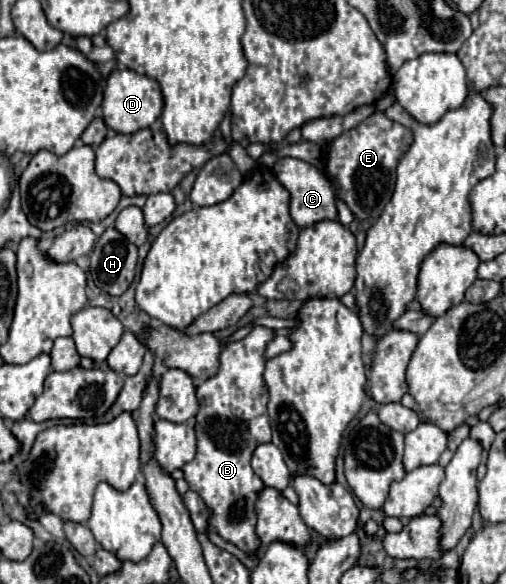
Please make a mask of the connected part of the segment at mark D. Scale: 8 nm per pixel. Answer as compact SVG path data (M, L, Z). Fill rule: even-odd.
M119 68L119 70L113 70L111 76L107 78L101 108L103 108L103 120L105 120L107 128L115 130L117 134L133 134L141 128L149 128L161 116L163 96L161 96L159 84L155 80L141 76L133 70Z

